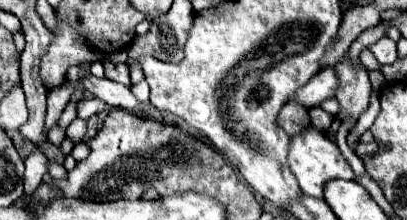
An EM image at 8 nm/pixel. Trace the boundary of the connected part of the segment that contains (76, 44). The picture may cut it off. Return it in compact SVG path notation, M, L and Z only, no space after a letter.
M57 19L57 31L53 31L53 41L51 41L49 47L47 47L47 53L41 57L41 69L39 69L41 81L43 81L43 85L45 85L47 89L61 87L61 85L67 81L67 69L69 69L71 65L93 63L95 59L103 59L103 53L93 51L93 49L87 45L87 39L85 39L75 27L69 27L69 23Z

